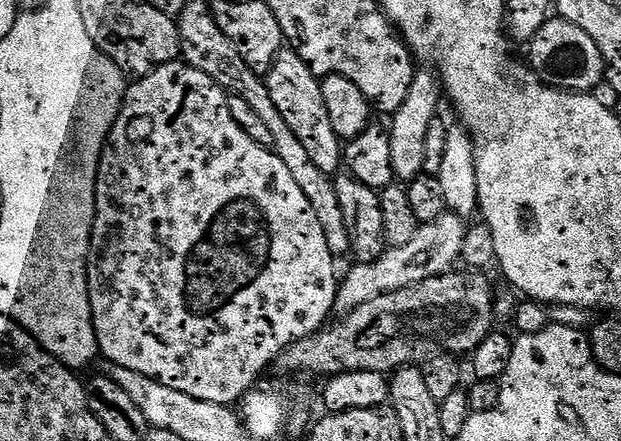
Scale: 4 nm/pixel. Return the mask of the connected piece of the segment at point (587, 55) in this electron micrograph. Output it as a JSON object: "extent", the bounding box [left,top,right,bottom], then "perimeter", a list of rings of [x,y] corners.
{"extent":[529,18,605,94],"perimeter":[[[552,18],[537,30],[537,34],[529,42],[531,61],[529,67],[544,84],[552,88],[562,88],[565,92],[582,92],[591,94],[598,84],[605,80],[605,61],[597,42],[581,30],[581,26],[573,26],[573,22],[565,22]]]}

